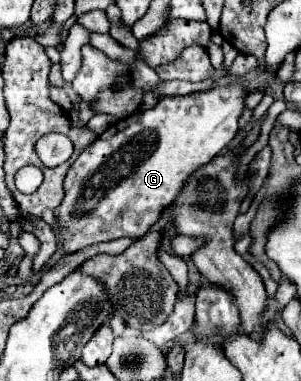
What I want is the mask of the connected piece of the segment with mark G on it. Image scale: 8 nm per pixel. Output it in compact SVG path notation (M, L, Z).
M227 85L193 95L163 97L153 109L145 113L133 113L101 133L97 141L91 143L69 167L65 177L65 197L55 209L59 225L57 233L65 255L81 251L93 243L113 241L119 237L143 237L179 195L183 181L187 181L193 171L207 165L235 139L237 119L245 109L245 95L247 91L243 87Z

